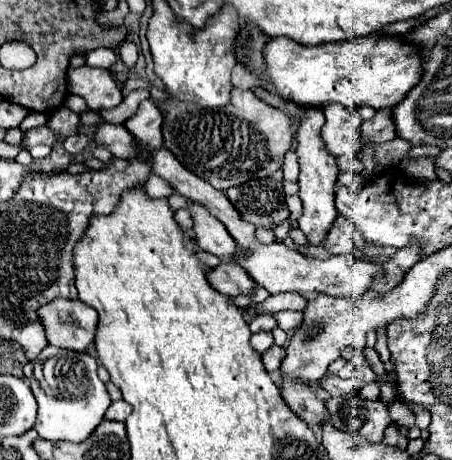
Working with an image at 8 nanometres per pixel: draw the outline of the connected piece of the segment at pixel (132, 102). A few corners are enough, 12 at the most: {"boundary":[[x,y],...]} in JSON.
{"boundary":[[133,90],[117,108],[102,110],[103,120],[123,124],[149,98]]}

